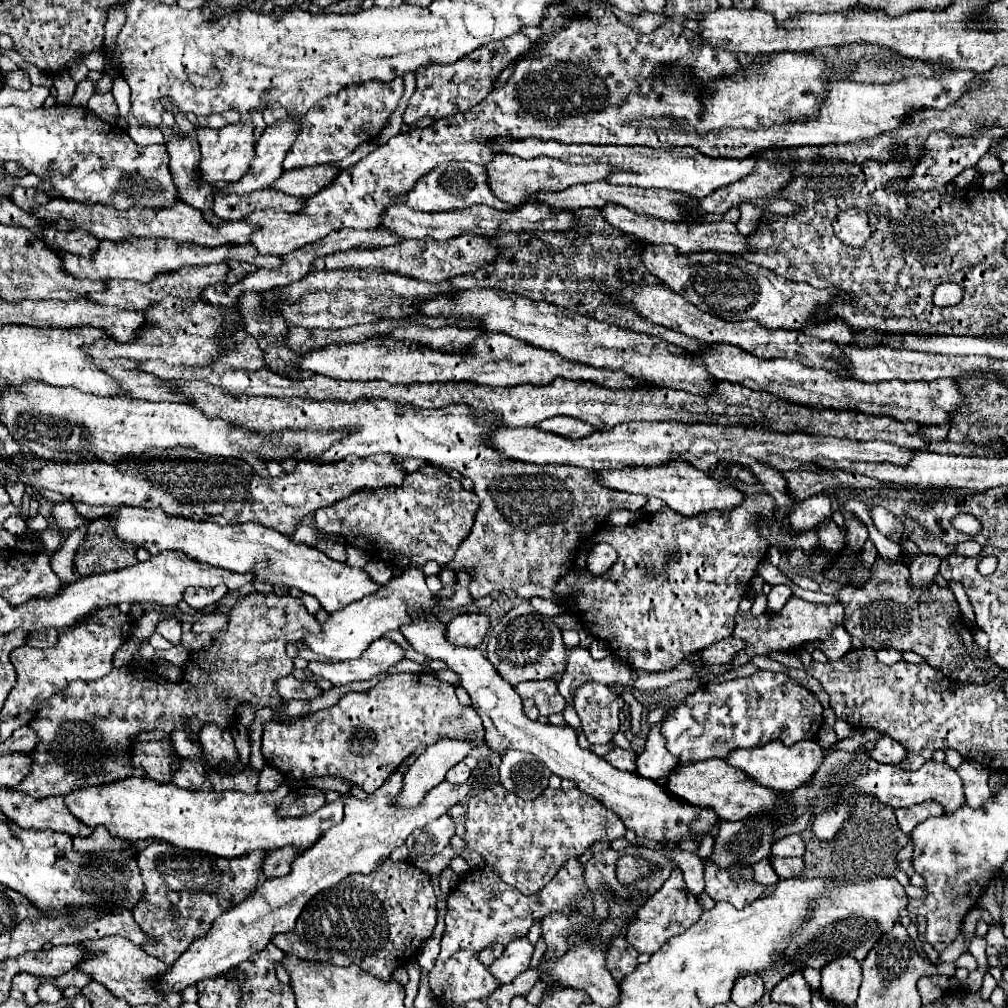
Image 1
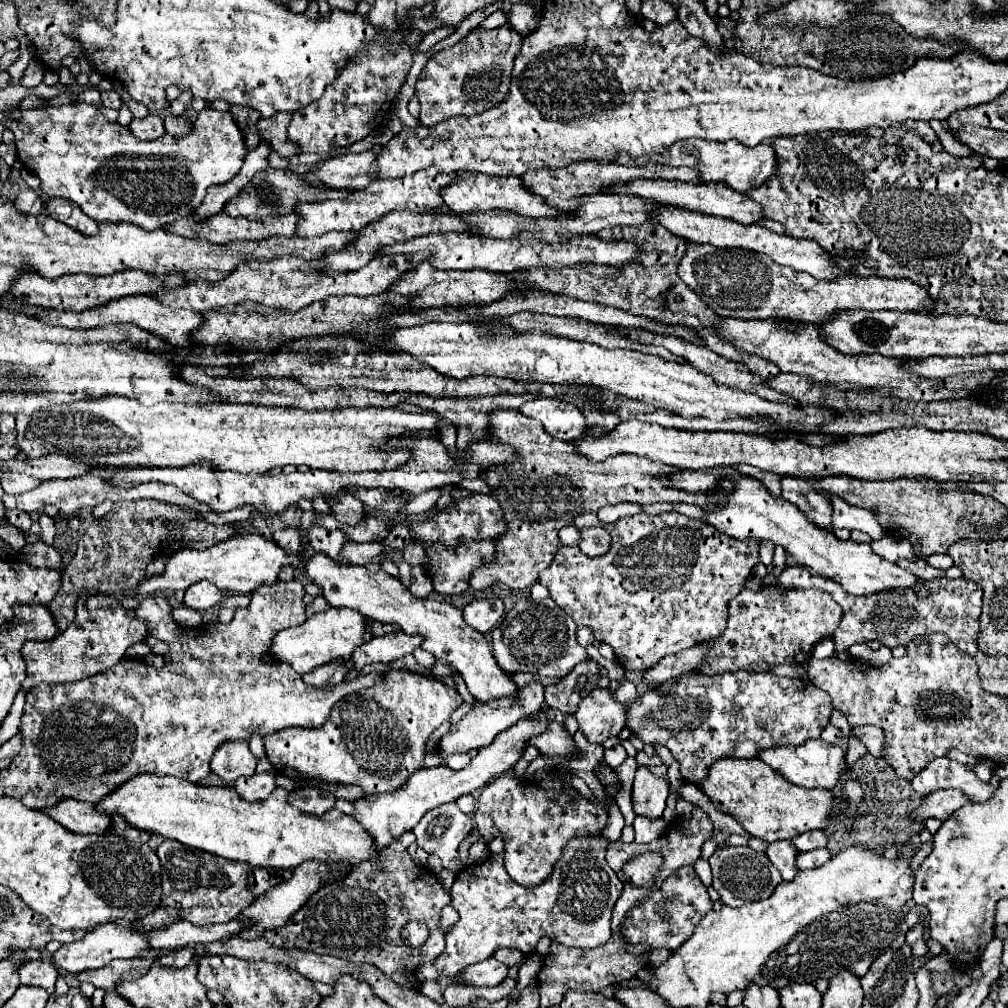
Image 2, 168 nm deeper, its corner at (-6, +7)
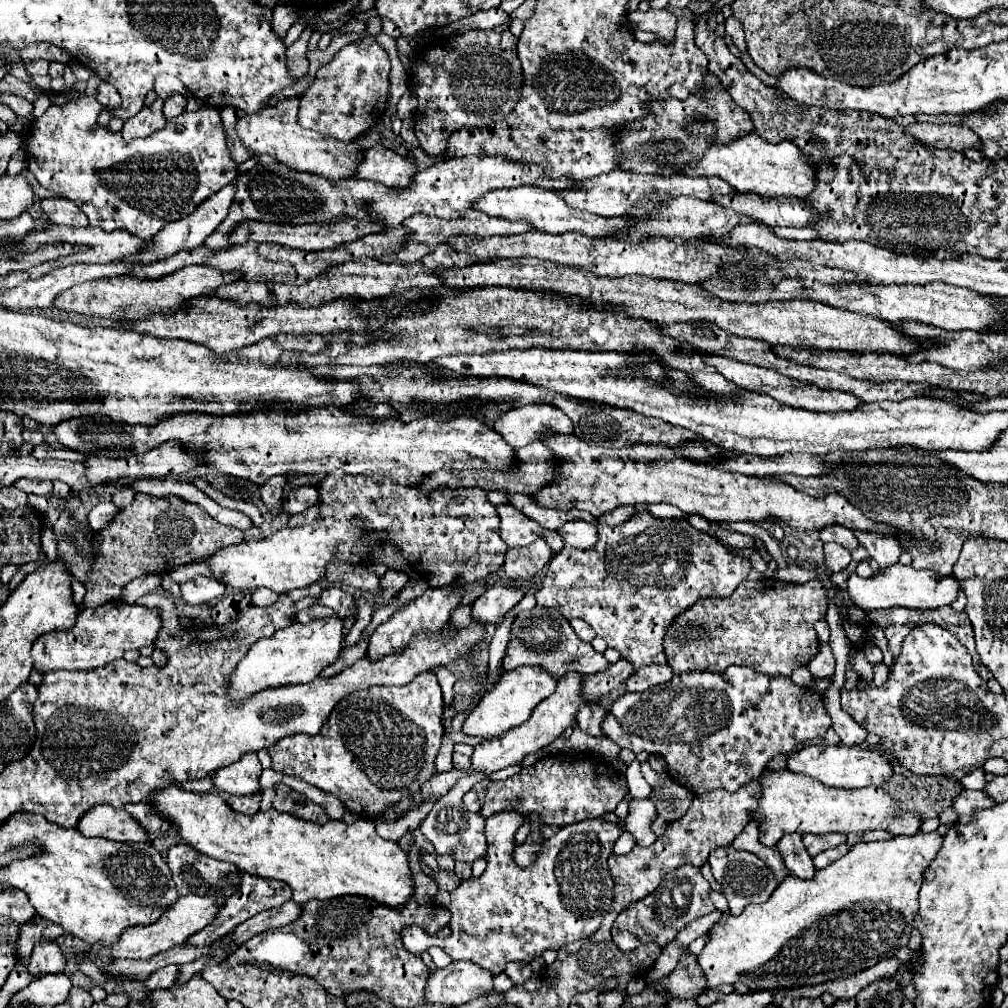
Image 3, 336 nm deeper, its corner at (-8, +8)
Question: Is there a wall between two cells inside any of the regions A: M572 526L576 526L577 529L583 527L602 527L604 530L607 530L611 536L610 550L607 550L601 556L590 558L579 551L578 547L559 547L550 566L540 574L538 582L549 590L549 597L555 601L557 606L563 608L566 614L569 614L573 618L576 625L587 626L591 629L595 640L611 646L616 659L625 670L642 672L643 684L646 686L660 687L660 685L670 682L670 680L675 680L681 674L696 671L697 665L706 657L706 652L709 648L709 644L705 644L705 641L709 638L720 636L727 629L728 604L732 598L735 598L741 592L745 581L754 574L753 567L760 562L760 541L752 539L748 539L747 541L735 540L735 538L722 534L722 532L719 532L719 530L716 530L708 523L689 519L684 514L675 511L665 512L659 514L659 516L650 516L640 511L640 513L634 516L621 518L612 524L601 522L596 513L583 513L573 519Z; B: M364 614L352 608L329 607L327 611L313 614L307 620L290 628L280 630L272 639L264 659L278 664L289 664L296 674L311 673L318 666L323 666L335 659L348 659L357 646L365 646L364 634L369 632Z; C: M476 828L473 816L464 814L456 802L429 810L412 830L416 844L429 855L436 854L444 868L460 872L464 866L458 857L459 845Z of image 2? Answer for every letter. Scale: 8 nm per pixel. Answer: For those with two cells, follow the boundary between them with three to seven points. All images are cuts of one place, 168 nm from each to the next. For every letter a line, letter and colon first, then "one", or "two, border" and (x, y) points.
A: two, border (704, 643), (696, 642), (676, 653), (663, 656), (649, 669), (645, 669), (642, 672)
B: one
C: one

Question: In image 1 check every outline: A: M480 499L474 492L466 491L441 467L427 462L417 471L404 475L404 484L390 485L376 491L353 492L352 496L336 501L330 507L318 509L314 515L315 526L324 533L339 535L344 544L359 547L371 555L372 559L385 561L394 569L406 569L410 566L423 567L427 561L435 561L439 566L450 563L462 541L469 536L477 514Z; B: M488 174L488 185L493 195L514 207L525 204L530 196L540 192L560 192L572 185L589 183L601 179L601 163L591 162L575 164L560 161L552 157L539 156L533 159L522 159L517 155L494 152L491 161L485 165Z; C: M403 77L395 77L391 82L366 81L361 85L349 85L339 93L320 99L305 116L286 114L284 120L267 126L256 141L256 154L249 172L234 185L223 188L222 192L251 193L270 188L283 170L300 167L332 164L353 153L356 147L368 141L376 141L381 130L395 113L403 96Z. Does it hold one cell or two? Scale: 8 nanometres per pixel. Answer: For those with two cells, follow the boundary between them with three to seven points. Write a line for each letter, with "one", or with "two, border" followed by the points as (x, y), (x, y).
A: one
B: one
C: two, border (304, 116), (301, 119), (301, 128), (282, 160), (281, 163), (284, 169)

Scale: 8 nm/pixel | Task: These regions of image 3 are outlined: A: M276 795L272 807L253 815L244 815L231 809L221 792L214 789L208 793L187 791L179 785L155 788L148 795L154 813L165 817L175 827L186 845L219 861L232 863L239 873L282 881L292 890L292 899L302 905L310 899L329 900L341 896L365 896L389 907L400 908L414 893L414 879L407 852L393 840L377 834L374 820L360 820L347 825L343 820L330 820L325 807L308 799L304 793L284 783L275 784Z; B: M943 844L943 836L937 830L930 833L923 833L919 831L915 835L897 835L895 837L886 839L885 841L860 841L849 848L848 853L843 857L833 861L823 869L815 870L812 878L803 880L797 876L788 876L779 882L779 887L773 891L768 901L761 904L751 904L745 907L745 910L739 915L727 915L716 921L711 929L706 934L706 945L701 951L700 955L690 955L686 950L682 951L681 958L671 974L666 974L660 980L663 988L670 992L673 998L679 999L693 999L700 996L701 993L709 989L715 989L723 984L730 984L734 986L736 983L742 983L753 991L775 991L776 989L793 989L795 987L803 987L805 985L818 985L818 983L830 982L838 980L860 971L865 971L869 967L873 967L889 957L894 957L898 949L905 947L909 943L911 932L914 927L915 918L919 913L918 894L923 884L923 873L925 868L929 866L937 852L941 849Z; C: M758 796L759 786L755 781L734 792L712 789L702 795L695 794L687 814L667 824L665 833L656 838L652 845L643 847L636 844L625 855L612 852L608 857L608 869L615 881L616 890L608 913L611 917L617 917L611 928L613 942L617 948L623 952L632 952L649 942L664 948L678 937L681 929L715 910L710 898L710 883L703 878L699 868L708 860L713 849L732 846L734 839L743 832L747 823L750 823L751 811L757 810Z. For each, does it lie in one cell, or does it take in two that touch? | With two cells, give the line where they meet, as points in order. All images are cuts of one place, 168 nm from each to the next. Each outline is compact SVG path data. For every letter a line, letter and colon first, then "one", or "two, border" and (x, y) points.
A: two, border (272, 807), (278, 811), (286, 811), (298, 818), (321, 824), (330, 820)
B: two, border (697, 956), (696, 962), (705, 977), (706, 989)
C: two, border (698, 868), (694, 864), (686, 863), (670, 870), (651, 892), (630, 902), (617, 916)

